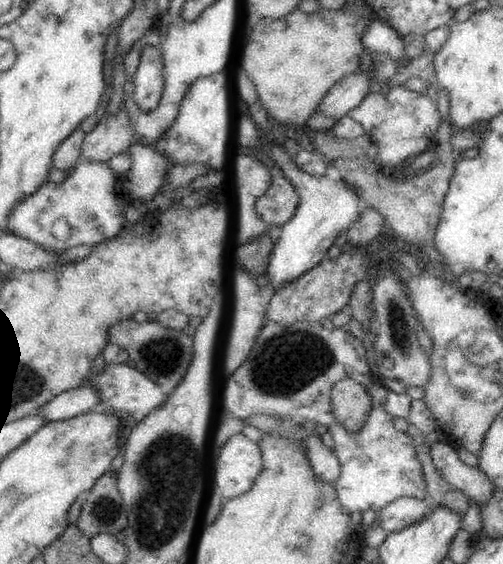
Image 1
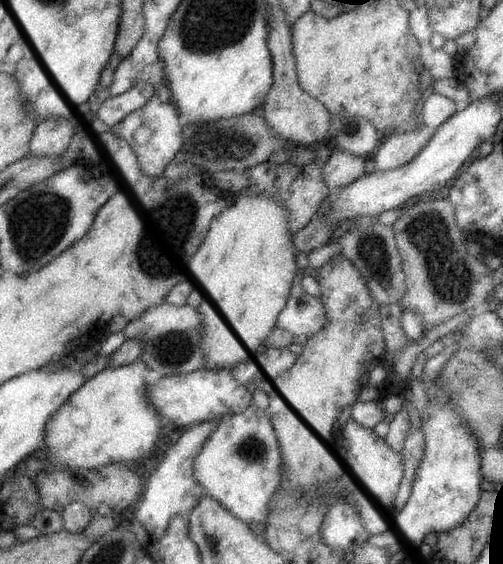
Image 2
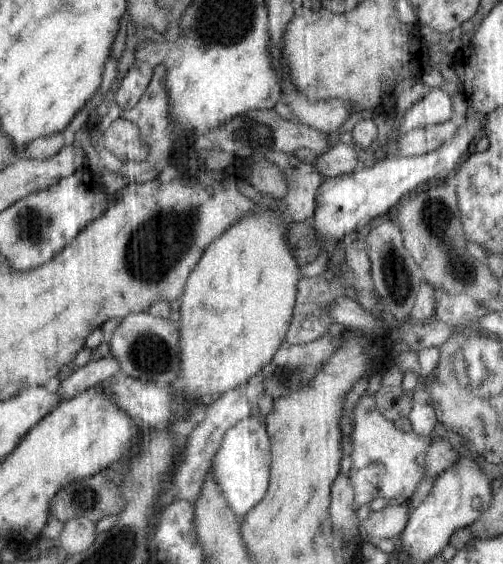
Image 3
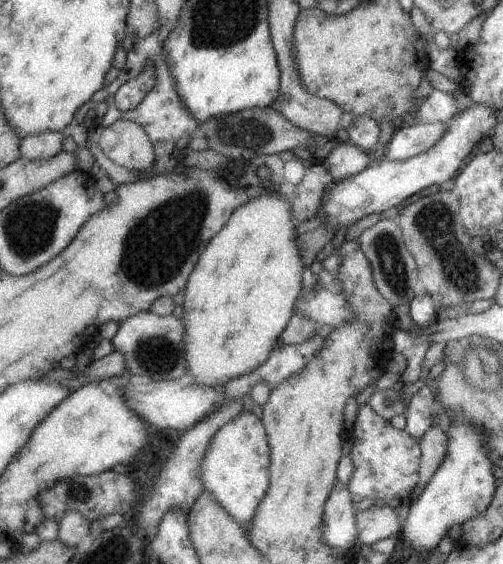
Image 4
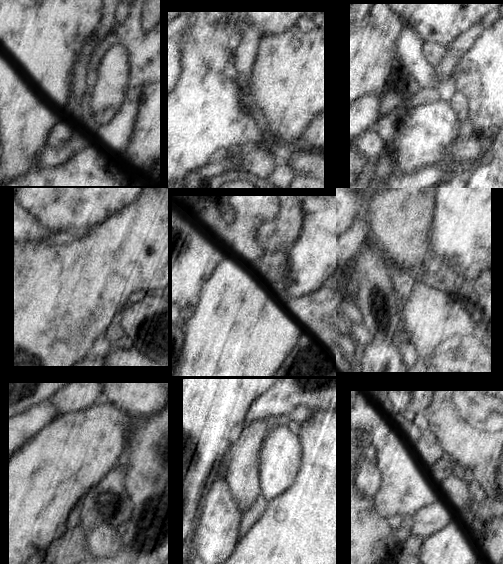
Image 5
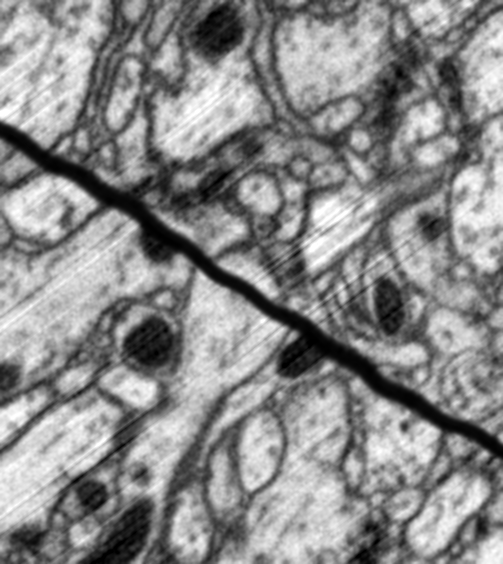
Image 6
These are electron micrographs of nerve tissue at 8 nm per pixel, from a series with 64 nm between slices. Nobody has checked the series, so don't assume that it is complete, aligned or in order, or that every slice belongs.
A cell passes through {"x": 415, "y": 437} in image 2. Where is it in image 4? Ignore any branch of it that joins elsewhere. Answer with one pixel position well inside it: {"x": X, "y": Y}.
{"x": 435, "y": 444}

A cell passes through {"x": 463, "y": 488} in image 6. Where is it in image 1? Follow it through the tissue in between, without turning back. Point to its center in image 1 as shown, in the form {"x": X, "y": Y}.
{"x": 411, "y": 557}

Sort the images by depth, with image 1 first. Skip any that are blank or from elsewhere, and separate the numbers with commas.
1, 5, 6, 3, 4, 2

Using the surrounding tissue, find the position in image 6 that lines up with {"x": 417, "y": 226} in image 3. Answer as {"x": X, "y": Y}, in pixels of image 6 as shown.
{"x": 408, "y": 242}

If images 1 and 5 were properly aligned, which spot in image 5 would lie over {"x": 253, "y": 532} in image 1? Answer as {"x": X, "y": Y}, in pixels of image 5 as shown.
{"x": 293, "y": 528}

